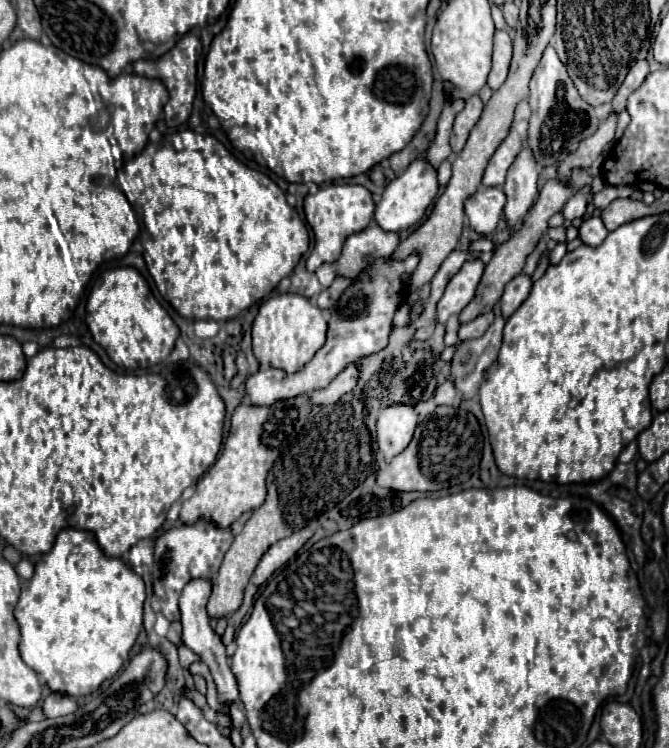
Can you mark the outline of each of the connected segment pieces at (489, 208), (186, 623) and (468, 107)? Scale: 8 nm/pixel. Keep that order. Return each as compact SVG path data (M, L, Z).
M479 188L465 200L465 214L471 230L481 236L491 234L497 228L505 206L503 188Z
M195 578L181 592L179 608L181 608L181 624L183 624L183 644L187 648L191 648L195 654L199 654L201 662L205 662L209 666L209 670L211 670L211 674L215 678L215 684L217 684L219 702L231 704L231 702L239 700L239 688L237 688L237 678L231 672L231 666L229 666L221 636L217 636L213 632L213 628L209 626L209 616L207 616L207 610L205 610L209 594L211 594L211 580L207 580L207 578Z
M473 96L465 102L465 108L455 116L455 122L453 122L453 130L451 130L451 150L455 154L459 154L469 138L469 132L473 130L473 126L479 122L483 114L483 102L479 96Z

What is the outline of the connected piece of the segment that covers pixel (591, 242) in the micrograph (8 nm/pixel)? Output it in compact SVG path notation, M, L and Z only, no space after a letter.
M599 216L587 218L587 220L581 224L581 228L579 228L579 238L581 238L581 242L587 244L587 246L591 246L591 248L599 246L599 244L607 238L607 234L609 234L609 232L605 230L605 226L603 226L603 222L601 222Z

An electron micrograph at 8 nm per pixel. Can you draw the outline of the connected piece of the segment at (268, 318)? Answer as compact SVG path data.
M279 294L259 306L253 322L253 352L259 364L281 368L289 374L303 370L303 366L325 344L327 322L323 312L299 294Z

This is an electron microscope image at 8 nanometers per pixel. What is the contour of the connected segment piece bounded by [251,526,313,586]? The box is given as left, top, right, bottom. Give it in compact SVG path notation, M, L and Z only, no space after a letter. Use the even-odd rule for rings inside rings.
M301 528L299 532L293 532L289 538L283 538L279 542L275 542L261 558L259 566L255 568L253 576L251 576L251 582L255 586L261 586L277 568L281 568L285 562L289 562L297 550L313 536L313 530L311 528Z

